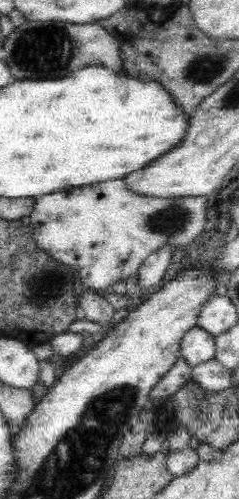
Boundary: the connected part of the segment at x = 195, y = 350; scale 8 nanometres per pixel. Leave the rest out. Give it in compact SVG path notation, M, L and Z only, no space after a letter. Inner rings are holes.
M199 326L190 329L180 343L181 357L184 357L188 365L192 366L199 366L200 363L207 363L213 359L216 349L215 337Z

